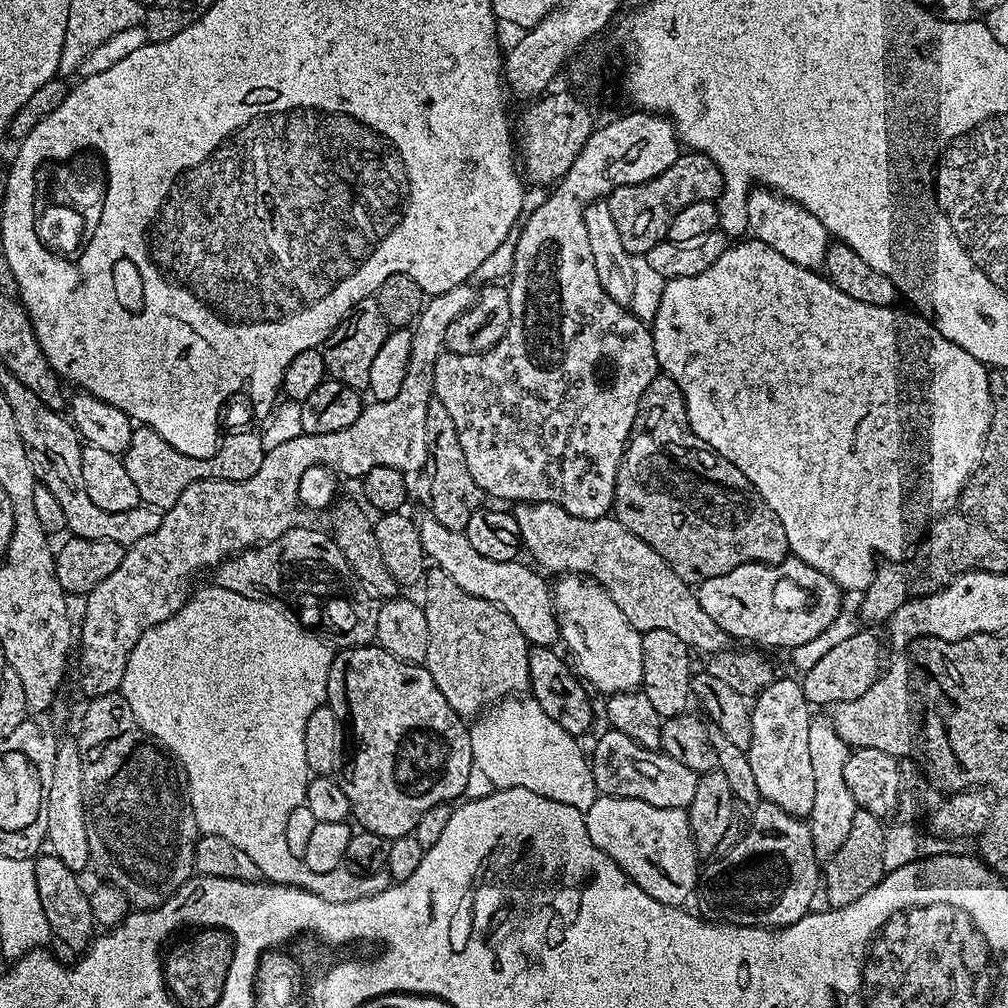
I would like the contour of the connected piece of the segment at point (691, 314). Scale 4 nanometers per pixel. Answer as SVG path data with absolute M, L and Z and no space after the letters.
M744 238L729 246L718 262L706 266L702 274L667 281L658 312L650 323L660 372L678 382L692 433L746 474L766 506L778 514L778 522L782 522L782 530L786 530L789 553L806 562L806 566L826 574L826 578L834 581L845 593L863 593L878 567L876 556L884 556L880 558L888 562L907 557L913 545L927 533L932 521L956 503L983 457L984 440L992 421L989 369L981 360L976 360L974 354L966 354L962 346L942 338L929 320L915 311L907 311L903 312L899 306L887 308L858 302L858 298L842 294L842 290L834 287L819 271L798 266L790 262L790 258L782 258L782 254L770 250L766 242Z

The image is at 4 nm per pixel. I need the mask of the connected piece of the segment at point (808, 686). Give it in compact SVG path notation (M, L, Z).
M856 631L853 636L846 638L846 642L832 647L828 653L822 654L822 658L818 658L818 662L814 662L814 666L810 666L810 670L802 673L800 685L809 705L831 706L838 702L850 702L854 698L866 694L866 690L870 690L870 686L876 681L878 675L876 663L880 660L880 640L872 632L875 631Z

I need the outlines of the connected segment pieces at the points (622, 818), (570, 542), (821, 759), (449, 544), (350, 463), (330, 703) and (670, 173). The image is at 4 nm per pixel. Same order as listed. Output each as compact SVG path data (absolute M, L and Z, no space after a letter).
M598 795L593 805L584 812L584 821L586 822L586 830L590 834L590 838L594 842L594 846L598 850L602 850L616 865L623 870L630 879L642 890L646 890L646 894L650 894L650 898L658 898L658 902L663 904L683 905L684 899L691 897L698 887L700 873L702 871L701 857L696 855L696 847L694 846L694 838L692 831L688 825L688 814L683 808L663 808L662 806L650 806L650 802L638 802L634 798L618 798L617 796Z
M553 503L516 504L512 513L518 522L521 545L541 564L536 563L545 573L575 574L598 581L610 594L610 598L614 598L614 606L618 606L618 610L626 614L626 622L630 622L630 626L637 628L641 634L650 630L670 630L670 634L678 634L678 638L682 638L689 649L697 653L704 652L703 654L722 652L729 647L730 637L726 630L722 630L722 626L718 626L718 622L714 622L714 618L710 618L706 610L702 610L693 585L678 578L678 574L670 570L662 554L646 546L646 542L642 542L638 534L630 534L630 530L626 530L626 526L622 526L615 515L609 514L593 520L578 518Z
M813 719L810 726L810 763L814 770L814 810L806 818L808 829L812 835L816 858L826 862L846 842L850 835L850 825L854 823L857 806L854 794L846 787L846 758L850 749L834 730L831 719Z
M426 516L420 520L417 528L419 540L422 542L425 557L433 562L435 567L442 569L453 578L458 586L468 594L478 598L486 598L500 608L506 610L518 625L518 630L527 638L533 647L551 647L559 639L559 624L551 605L551 587L537 569L522 564L520 560L510 562L491 561L483 558L478 550L469 545L469 539L463 534L449 530L436 519Z
M458 282L453 288L445 288L437 291L433 295L436 297L433 300L431 297L425 303L420 316L410 328L412 334L410 338L410 362L406 366L406 378L402 378L402 390L398 390L398 394L394 394L394 398L369 403L369 408L368 405L361 407L357 420L351 426L346 426L346 430L334 430L334 434L304 434L298 438L290 438L290 442L282 442L282 446L274 446L274 450L265 452L262 458L262 467L259 468L258 474L254 474L254 478L246 478L245 480L199 480L190 486L186 486L186 490L182 490L182 495L179 496L178 502L174 502L174 506L170 506L164 512L164 517L158 526L158 530L154 530L154 534L146 534L146 538L141 538L140 541L125 547L122 563L103 582L98 582L98 586L94 586L94 590L89 592L83 601L83 604L85 603L84 621L81 624L79 621L78 624L78 656L80 652L80 684L84 687L85 697L105 696L119 689L122 678L126 674L126 662L130 658L130 654L134 650L138 638L142 638L142 634L146 630L150 630L154 626L166 622L166 618L170 618L186 603L190 595L190 589L193 587L192 575L195 572L200 572L203 568L208 568L208 570L215 569L217 564L220 564L230 556L235 556L237 552L244 552L247 548L255 548L261 544L270 542L283 534L287 528L293 527L294 520L292 520L292 515L295 514L296 508L298 509L298 505L300 504L298 482L302 482L302 474L306 474L306 470L310 470L310 466L324 464L327 468L333 468L341 477L356 476L356 478L364 477L370 470L374 470L374 466L390 466L394 470L405 474L411 474L411 472L419 473L423 469L426 458L428 457L429 440L426 438L426 410L428 409L428 404L434 398L432 390L434 386L434 362L438 362L438 358L446 351L444 339L446 338L446 329L449 328L450 322L454 322L454 318L458 318L458 314L462 314L476 301L476 293L477 289L471 283Z
M363 644L360 648L339 649L332 657L326 704L327 707L334 710L336 716L343 719L345 725L350 729L351 743L352 740L356 743L356 753L353 756L351 753L350 756L352 777L346 780L344 792L350 798L350 806L352 807L352 816L355 823L363 831L382 834L387 840L394 841L400 836L415 833L418 826L418 818L422 818L422 814L426 814L426 810L430 810L430 806L438 806L439 804L455 801L455 796L457 798L463 797L466 790L466 782L470 778L470 770L473 768L469 725L466 723L465 717L459 716L450 706L450 702L446 702L446 698L442 698L442 690L438 690L438 686L434 686L434 678L430 678L428 669L423 664L407 664L398 658L394 658L394 654L390 654L384 648L373 646L372 644Z
M688 150L676 159L670 170L662 170L662 174L646 182L616 188L606 199L614 226L622 238L622 246L626 246L633 257L640 258L667 237L670 222L678 210L690 206L690 202L719 201L723 189L722 174L711 158L701 152Z

